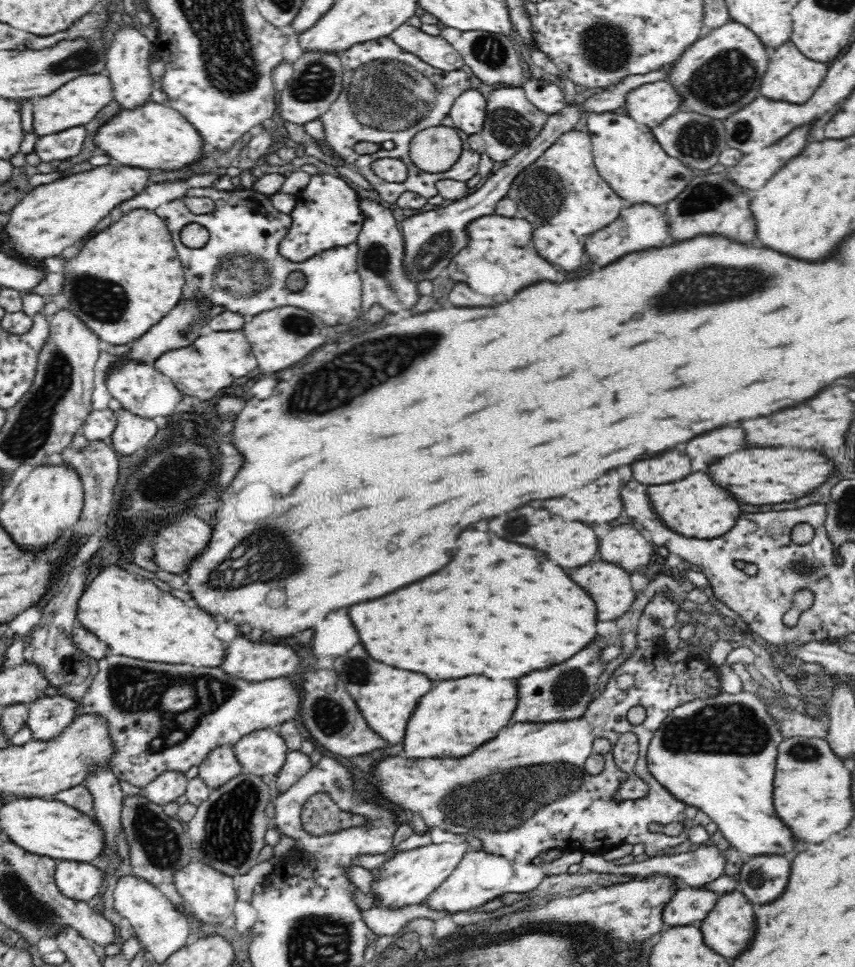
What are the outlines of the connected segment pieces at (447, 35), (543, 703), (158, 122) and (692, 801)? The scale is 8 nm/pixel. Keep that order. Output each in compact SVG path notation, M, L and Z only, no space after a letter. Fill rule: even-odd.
M442 26L439 34L462 55L463 62L472 69L472 73L486 85L502 87L522 87L524 82L523 69L516 55L512 38L500 33L489 33L479 30L458 30L450 26Z
M621 631L610 636L598 636L594 638L594 642L586 648L580 650L580 654L576 654L574 658L570 658L568 662L556 664L548 670L536 670L532 674L526 674L524 678L518 680L520 686L520 698L518 698L518 706L516 706L516 714L512 714L512 722L536 722L536 723L549 723L549 722L562 722L569 720L576 720L582 718L585 710L588 708L588 703L592 702L597 696L597 682L602 676L605 669L604 661L600 658L600 652L610 645L620 645L623 640Z
M154 101L144 102L136 108L119 108L120 112L106 121L106 124L96 130L95 146L97 150L104 151L104 155L114 159L114 163L136 168L146 168L151 170L178 170L204 158L205 152L202 151L202 137L194 129L194 126L186 120L181 112L174 110L168 104Z
M745 689L737 693L720 690L716 696L688 700L664 720L647 749L647 766L652 777L672 797L688 807L704 811L719 826L731 846L748 856L782 854L790 852L796 841L792 831L778 818L772 803L773 779L776 771L777 747L783 736L776 721L764 709L760 697Z

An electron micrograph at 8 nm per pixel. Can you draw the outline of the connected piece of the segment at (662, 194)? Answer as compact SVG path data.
M611 111L588 113L587 126L591 136L593 161L598 174L610 184L610 188L624 200L632 204L648 204L662 206L676 198L688 183L695 177L692 169L685 167L676 158L668 156L656 137L650 132L651 128L633 121L628 115L614 114Z

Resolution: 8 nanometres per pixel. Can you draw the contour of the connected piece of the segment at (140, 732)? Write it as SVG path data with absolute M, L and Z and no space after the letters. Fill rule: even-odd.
M122 655L100 658L96 664L98 674L92 679L92 684L81 700L83 712L106 721L113 745L109 767L118 780L128 782L140 790L164 772L184 775L193 766L199 767L212 750L220 746L233 747L246 734L274 729L282 722L292 721L300 706L300 691L286 677L248 682L218 667L158 664Z

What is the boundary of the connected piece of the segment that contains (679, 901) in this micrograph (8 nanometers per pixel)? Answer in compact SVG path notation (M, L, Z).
M688 887L677 890L662 910L662 922L672 926L688 926L706 918L714 908L719 894Z

